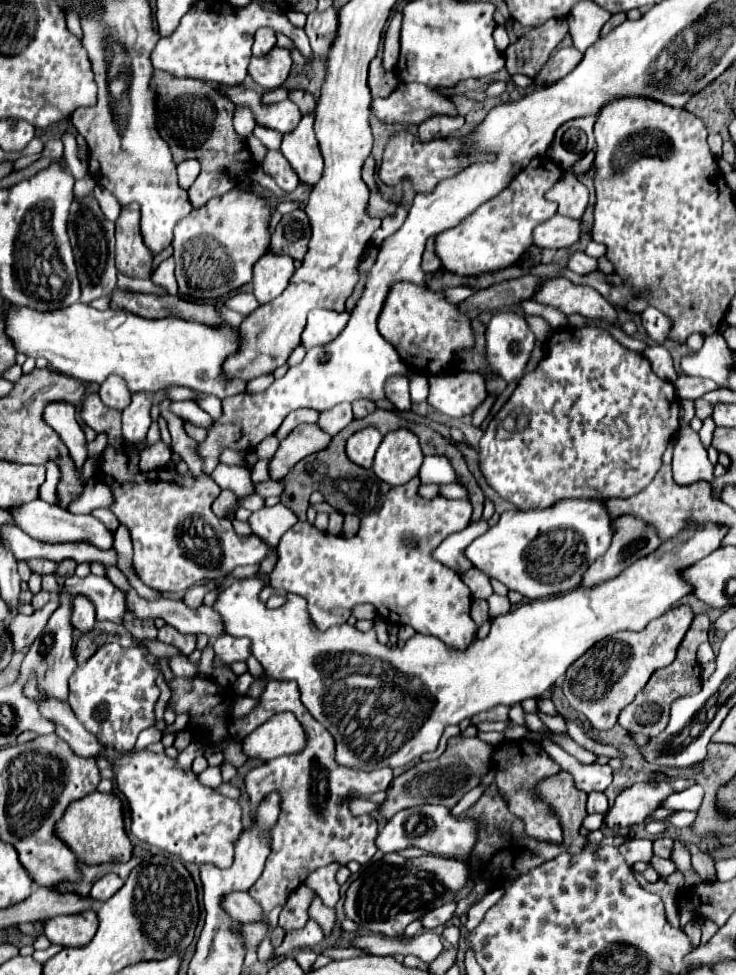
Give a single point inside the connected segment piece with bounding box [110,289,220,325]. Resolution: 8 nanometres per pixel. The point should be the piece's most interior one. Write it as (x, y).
(150, 306)

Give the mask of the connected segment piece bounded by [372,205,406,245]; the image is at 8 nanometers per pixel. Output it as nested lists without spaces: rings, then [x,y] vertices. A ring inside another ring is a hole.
[[[396,205],[396,215],[382,219],[382,225],[380,225],[380,227],[376,229],[376,233],[372,235],[372,243],[378,245],[378,243],[382,243],[388,235],[392,235],[394,231],[398,231],[398,229],[400,229],[400,223],[404,223],[404,219],[406,219],[406,209],[400,207],[400,205]]]

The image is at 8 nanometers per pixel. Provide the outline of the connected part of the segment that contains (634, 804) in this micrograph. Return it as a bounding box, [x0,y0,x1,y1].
[604,779,694,827]

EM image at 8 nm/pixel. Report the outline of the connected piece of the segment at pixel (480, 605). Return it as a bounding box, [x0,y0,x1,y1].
[470,599,489,631]

